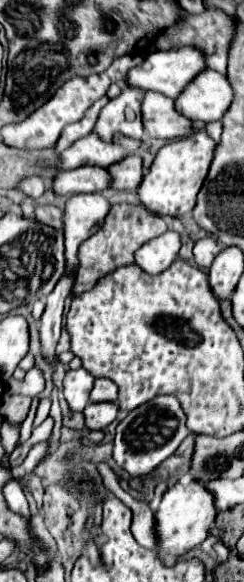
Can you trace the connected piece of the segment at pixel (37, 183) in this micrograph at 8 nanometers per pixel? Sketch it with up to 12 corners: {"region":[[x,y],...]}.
{"region":[[38,176],[26,178],[18,188],[30,196],[40,198],[46,190]]}

